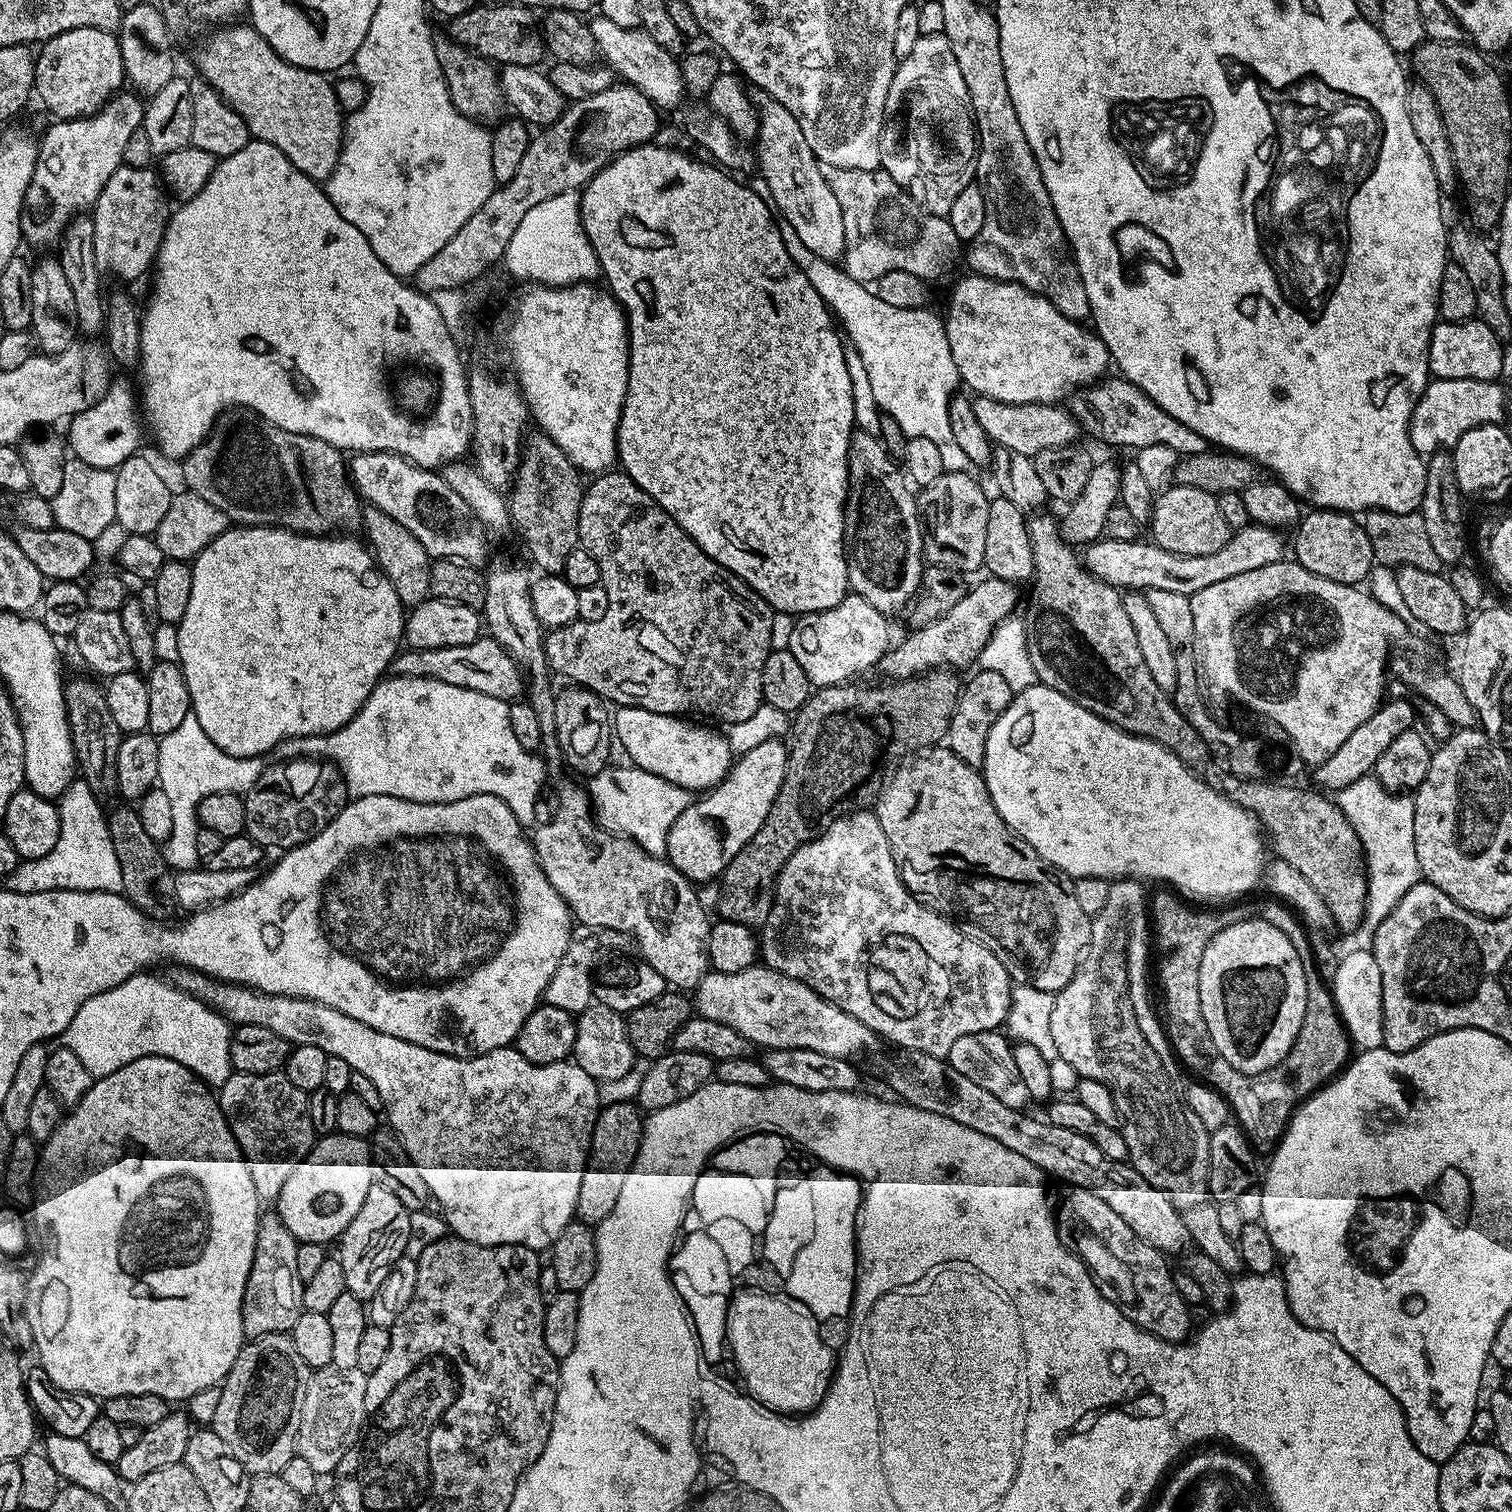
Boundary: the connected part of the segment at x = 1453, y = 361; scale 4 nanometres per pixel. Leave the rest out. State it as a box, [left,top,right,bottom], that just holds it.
[1428,318,1505,381]

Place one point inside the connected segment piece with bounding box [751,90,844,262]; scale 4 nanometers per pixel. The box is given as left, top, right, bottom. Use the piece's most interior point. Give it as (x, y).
(794, 177)

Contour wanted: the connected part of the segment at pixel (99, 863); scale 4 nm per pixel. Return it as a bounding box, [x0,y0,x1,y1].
[2,778,124,893]

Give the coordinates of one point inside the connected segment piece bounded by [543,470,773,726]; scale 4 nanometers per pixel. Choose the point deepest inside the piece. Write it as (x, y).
(681, 635)

